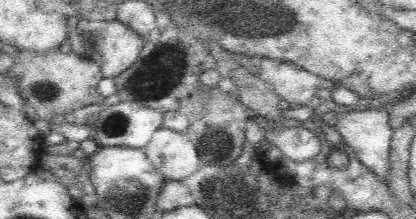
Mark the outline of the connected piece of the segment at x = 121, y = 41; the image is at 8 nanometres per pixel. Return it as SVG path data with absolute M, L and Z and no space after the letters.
M81 19L79 24L68 33L71 49L77 54L99 63L102 77L117 77L129 69L141 53L144 37L132 31L117 19L113 21L88 21Z

